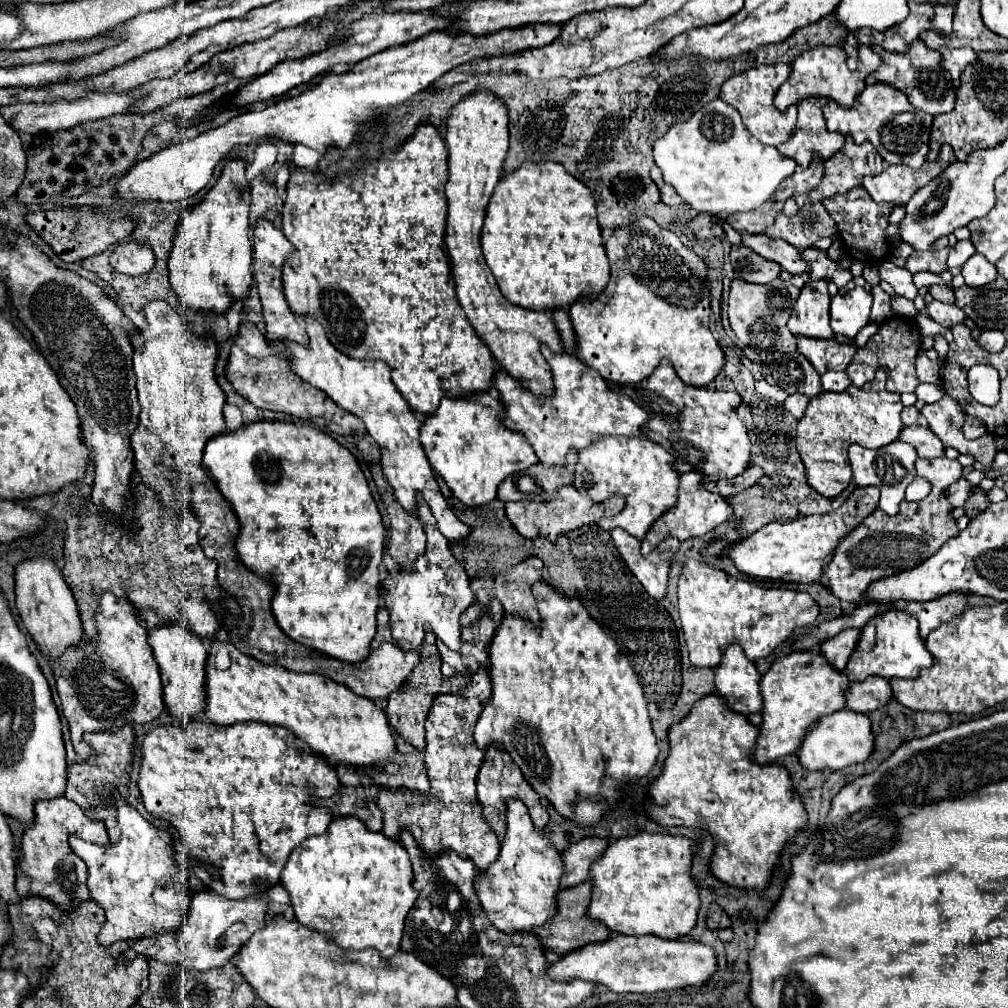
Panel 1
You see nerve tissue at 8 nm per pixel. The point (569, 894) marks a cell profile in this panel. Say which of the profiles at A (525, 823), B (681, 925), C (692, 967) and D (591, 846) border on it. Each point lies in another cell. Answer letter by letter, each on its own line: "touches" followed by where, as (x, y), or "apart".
A: touches (553, 916)
B: touches (595, 918)
C: touches (589, 944)
D: touches (576, 885)

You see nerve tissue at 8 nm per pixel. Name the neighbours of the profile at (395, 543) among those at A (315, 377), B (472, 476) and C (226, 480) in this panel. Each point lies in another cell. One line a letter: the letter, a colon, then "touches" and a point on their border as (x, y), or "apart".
A: touches (407, 511)
B: apart
C: touches (387, 538)

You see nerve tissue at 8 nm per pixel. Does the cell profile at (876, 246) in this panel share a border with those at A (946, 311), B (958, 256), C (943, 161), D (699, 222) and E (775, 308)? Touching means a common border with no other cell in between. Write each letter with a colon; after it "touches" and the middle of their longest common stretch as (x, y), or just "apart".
A: apart
B: apart
C: touches (875, 200)
D: apart
E: apart

